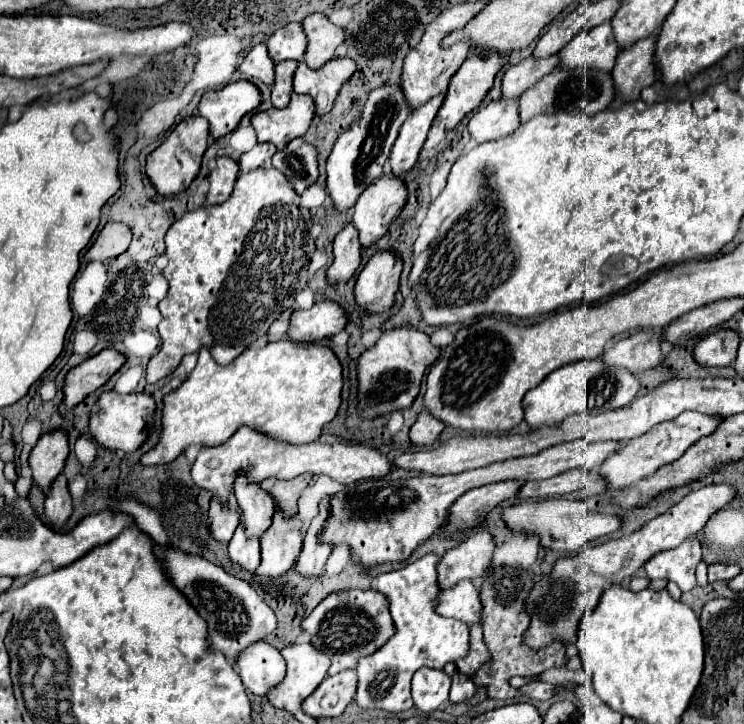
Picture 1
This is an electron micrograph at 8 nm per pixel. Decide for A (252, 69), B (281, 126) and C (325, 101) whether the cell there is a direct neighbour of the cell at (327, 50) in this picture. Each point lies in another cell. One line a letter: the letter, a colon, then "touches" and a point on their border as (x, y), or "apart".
A: apart
B: apart
C: touches (318, 68)

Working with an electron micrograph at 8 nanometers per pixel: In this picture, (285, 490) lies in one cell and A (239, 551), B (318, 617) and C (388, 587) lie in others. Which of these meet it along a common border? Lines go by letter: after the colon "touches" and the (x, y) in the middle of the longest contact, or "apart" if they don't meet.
A: apart
B: apart
C: apart

